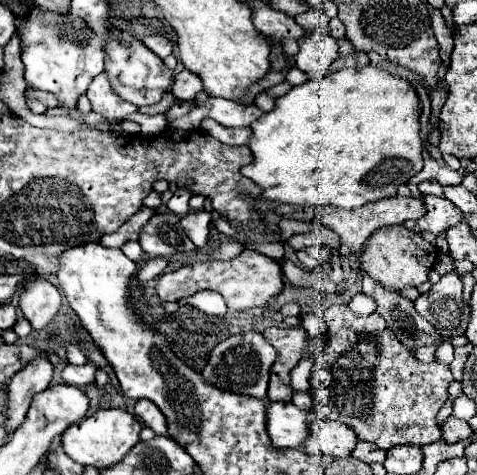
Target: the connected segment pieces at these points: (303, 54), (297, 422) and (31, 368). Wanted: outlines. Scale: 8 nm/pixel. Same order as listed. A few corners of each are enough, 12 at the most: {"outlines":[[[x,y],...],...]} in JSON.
{"outlines":[[[320,31],[300,41],[296,67],[310,79],[328,75],[336,41]],[[294,403],[266,405],[266,431],[276,447],[300,449],[306,411]],[[40,353],[8,383],[8,431],[48,389],[54,365]]]}

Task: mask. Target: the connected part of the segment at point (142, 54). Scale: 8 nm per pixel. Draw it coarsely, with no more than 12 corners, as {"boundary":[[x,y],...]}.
{"boundary":[[112,27],[104,73],[132,105],[154,105],[172,71],[142,41]]}

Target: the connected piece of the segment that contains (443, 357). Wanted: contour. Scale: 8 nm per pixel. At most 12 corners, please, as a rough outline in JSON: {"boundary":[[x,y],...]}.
{"boundary":[[444,341],[434,357],[440,363],[452,361],[452,345]]}

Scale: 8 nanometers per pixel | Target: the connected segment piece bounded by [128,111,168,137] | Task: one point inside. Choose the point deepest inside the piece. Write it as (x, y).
(151, 125)

